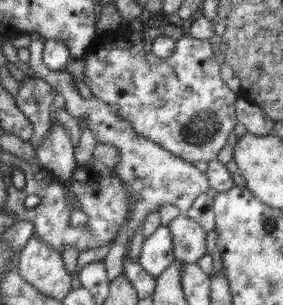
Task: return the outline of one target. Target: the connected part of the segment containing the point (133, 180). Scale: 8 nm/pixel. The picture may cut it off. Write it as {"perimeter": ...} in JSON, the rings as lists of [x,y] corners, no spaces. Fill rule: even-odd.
{"perimeter":[[[37,39],[37,42],[31,42],[27,46],[27,50],[30,55],[28,62],[30,71],[36,78],[43,80],[55,89],[55,93],[63,98],[65,112],[76,119],[79,116],[84,116],[86,118],[85,123],[87,123],[96,142],[115,146],[119,153],[119,162],[114,164],[113,174],[117,175],[126,186],[130,206],[128,206],[128,213],[126,214],[126,223],[118,230],[118,234],[111,242],[106,256],[102,259],[107,280],[111,282],[116,276],[122,274],[123,257],[127,255],[131,236],[133,236],[135,228],[144,223],[146,214],[156,212],[160,204],[172,204],[183,214],[191,206],[195,197],[207,190],[208,180],[191,163],[187,163],[177,156],[172,156],[164,148],[134,132],[130,127],[130,122],[118,115],[117,105],[105,105],[91,95],[79,94],[70,84],[72,76],[69,73],[62,72],[62,70],[51,71],[47,69],[41,63],[41,40]]]}

